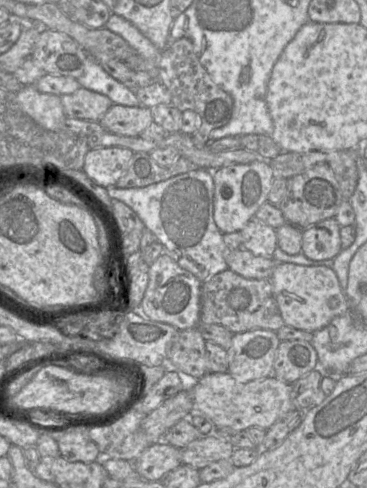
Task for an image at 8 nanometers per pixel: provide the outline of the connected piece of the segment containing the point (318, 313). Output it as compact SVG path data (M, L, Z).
M279 263L269 281L286 326L314 332L327 326L333 318L350 312L346 295L330 267Z

